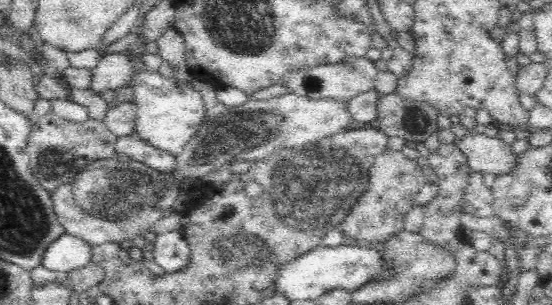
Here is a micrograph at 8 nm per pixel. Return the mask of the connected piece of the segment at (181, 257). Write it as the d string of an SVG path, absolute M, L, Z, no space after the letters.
M171 231L156 236L155 244L150 247L153 257L166 273L181 272L188 265L191 249L182 231Z

